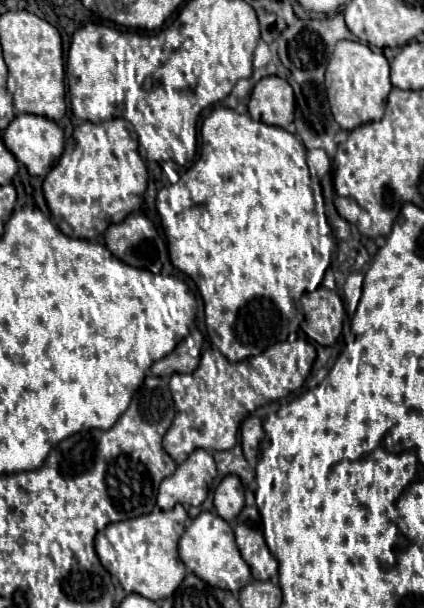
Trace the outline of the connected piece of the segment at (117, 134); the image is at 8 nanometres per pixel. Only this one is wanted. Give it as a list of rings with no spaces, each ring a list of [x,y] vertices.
[[[112,119],[104,125],[82,123],[66,141],[56,167],[44,179],[44,197],[58,229],[76,239],[94,239],[112,223],[122,223],[142,205],[148,171],[138,155],[138,135],[126,119]]]

